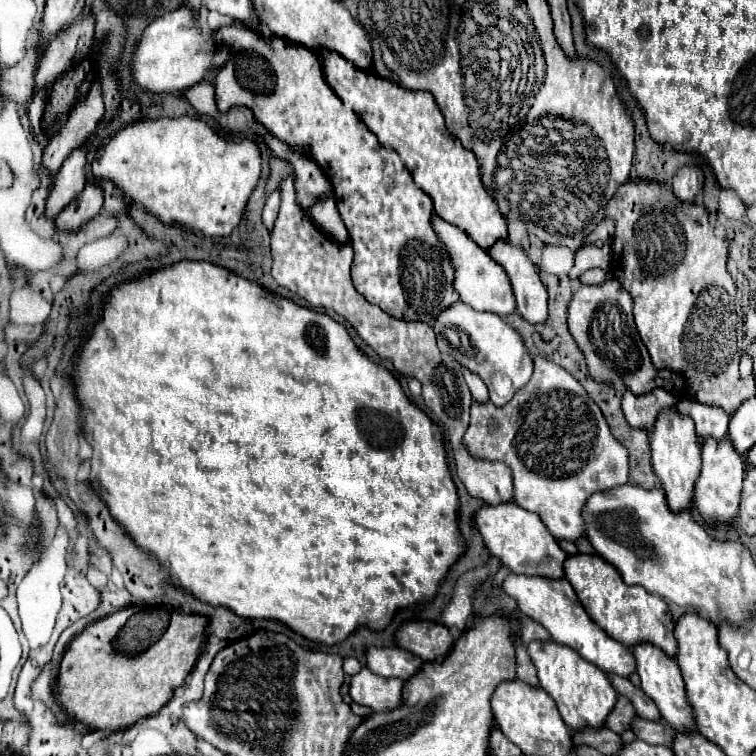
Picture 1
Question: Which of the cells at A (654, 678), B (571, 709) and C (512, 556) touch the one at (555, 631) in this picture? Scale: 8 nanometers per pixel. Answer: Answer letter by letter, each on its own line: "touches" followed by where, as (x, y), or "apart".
A: touches (633, 658)
B: touches (579, 654)
C: touches (537, 575)

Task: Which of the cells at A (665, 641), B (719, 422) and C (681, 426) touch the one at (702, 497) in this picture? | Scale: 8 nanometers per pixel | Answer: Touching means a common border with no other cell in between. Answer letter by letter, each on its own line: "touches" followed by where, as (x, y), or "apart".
A: apart
B: touches (714, 439)
C: touches (699, 471)

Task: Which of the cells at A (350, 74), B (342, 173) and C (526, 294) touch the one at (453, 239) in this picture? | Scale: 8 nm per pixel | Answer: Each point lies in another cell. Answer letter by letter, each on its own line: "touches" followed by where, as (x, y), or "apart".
A: touches (460, 229)
B: touches (445, 254)
C: touches (506, 275)

